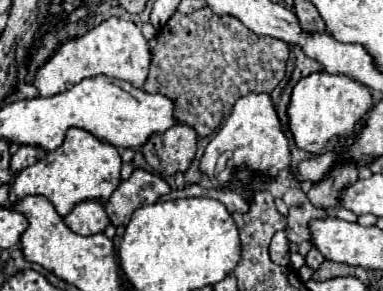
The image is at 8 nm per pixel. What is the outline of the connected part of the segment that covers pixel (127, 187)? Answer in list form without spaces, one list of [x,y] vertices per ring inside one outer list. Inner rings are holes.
[[[135,170],[129,180],[123,180],[111,194],[105,210],[113,226],[127,226],[135,208],[155,204],[161,196],[169,194],[169,184],[147,170]]]

